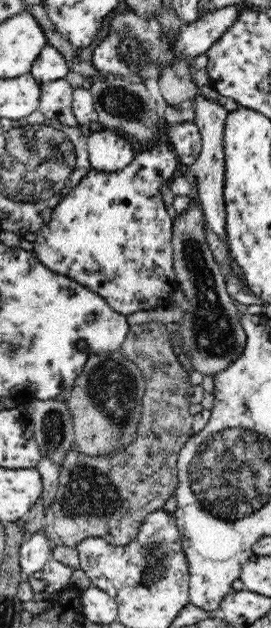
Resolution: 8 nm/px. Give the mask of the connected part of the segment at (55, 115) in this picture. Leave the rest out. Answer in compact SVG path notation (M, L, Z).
M65 78L41 85L38 111L54 124L75 127L77 120L72 112L73 87Z

